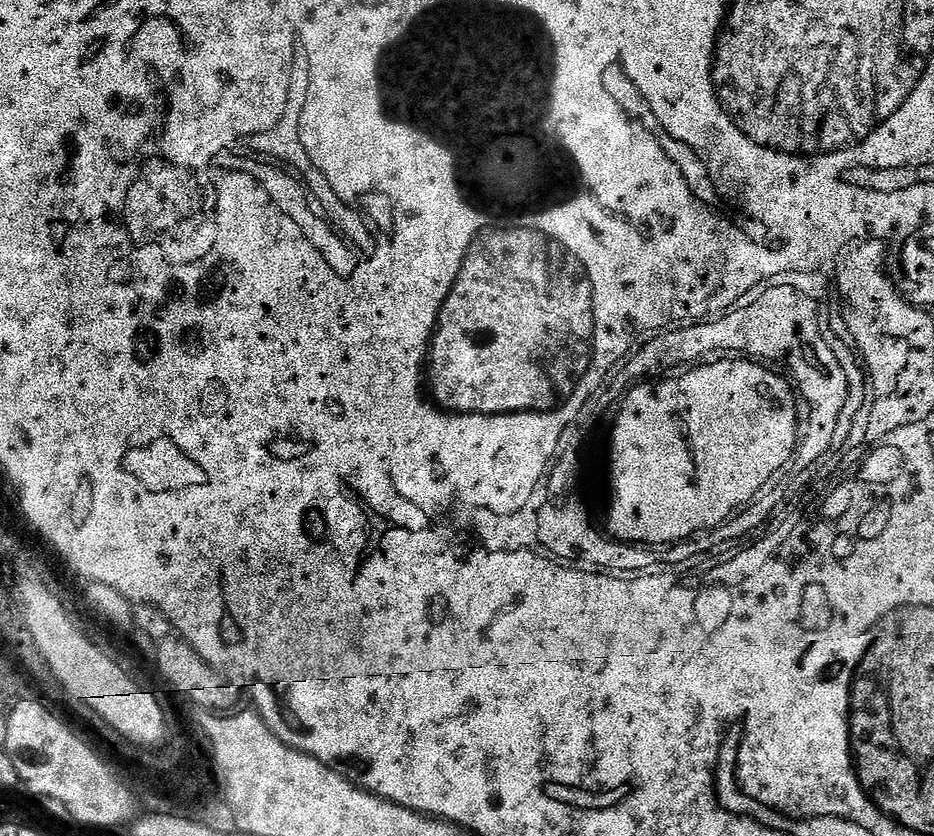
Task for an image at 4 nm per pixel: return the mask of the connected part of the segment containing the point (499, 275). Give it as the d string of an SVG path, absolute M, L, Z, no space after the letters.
M526 218L515 220L509 224L500 222L489 226L476 237L468 247L464 265L456 279L456 285L448 295L448 300L440 310L438 327L430 345L430 380L432 376L432 392L435 403L441 409L450 412L477 412L483 416L501 416L507 412L550 412L561 405L569 396L576 393L584 375L590 370L590 362L594 358L596 339L600 332L598 323L598 301L596 301L596 279L592 277L592 268L584 264L580 252L572 252L568 244L562 244L550 234L544 233L544 228L536 228Z

